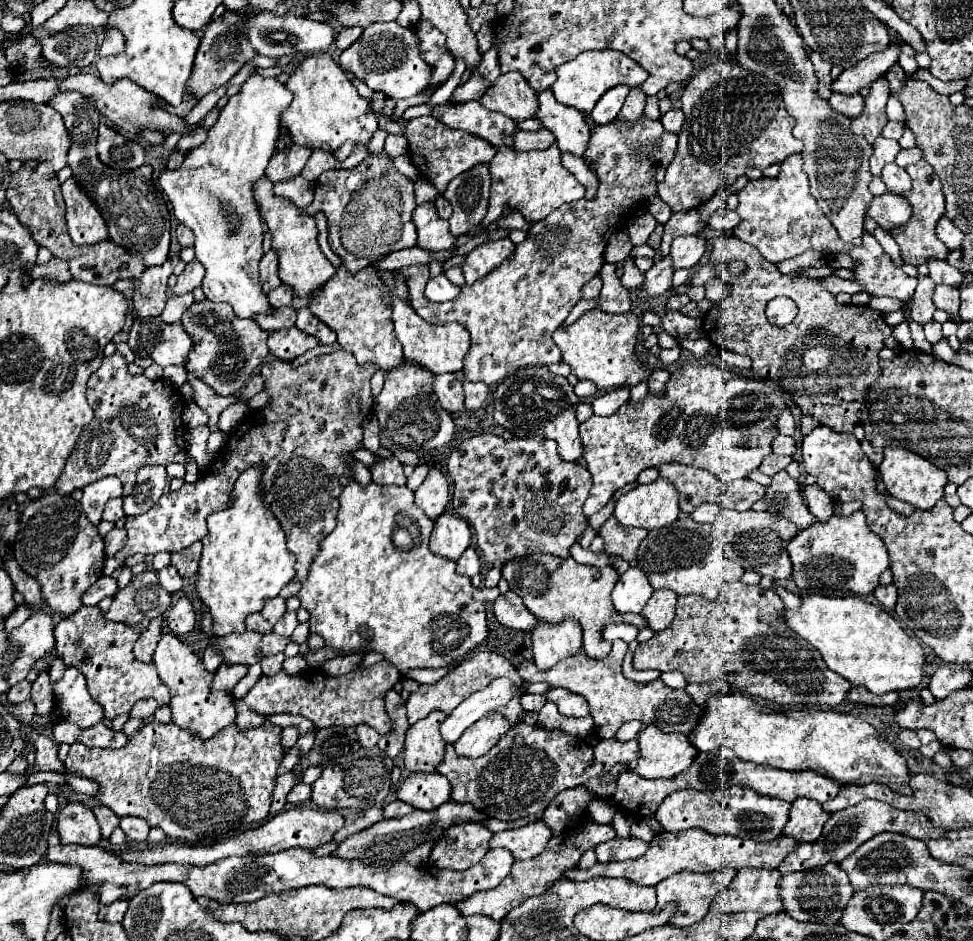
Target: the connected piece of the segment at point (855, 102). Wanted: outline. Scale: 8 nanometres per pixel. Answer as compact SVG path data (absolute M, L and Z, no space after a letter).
M831 94L829 104L831 104L833 112L843 114L843 116L847 116L851 120L855 120L863 112L863 98L861 98L861 94L851 94L851 96Z

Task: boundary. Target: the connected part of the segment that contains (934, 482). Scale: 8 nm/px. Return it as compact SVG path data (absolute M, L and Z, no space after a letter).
M885 448L885 458L879 464L879 472L889 494L897 500L913 504L917 510L929 510L943 498L943 488L947 484L945 472L905 448Z

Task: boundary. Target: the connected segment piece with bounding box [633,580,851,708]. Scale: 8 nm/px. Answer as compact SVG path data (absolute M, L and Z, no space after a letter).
M741 580L729 582L721 588L717 600L705 600L703 596L689 594L679 596L677 600L677 616L673 618L671 626L663 632L655 634L649 642L639 644L635 650L633 666L635 670L649 670L655 668L659 672L679 670L687 678L687 682L711 682L717 678L723 678L733 690L741 694L751 694L757 698L767 698L777 704L805 704L805 706L837 706L849 692L851 684L831 672L823 660L819 658L819 652L807 644L801 636L791 632L783 620L783 608L785 604L771 588L761 586L749 586Z

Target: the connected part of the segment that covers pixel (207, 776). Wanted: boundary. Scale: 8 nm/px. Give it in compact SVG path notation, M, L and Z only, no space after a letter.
M149 720L139 736L131 736L125 748L89 748L73 744L65 766L69 772L87 776L101 784L97 800L107 808L113 808L117 816L139 816L151 826L161 828L169 838L185 844L223 842L243 830L255 828L269 816L271 794L277 782L277 768L287 750L281 746L281 728L263 722L257 728L241 730L237 724L229 724L209 740L199 740L193 732L179 728L177 724L159 724Z

